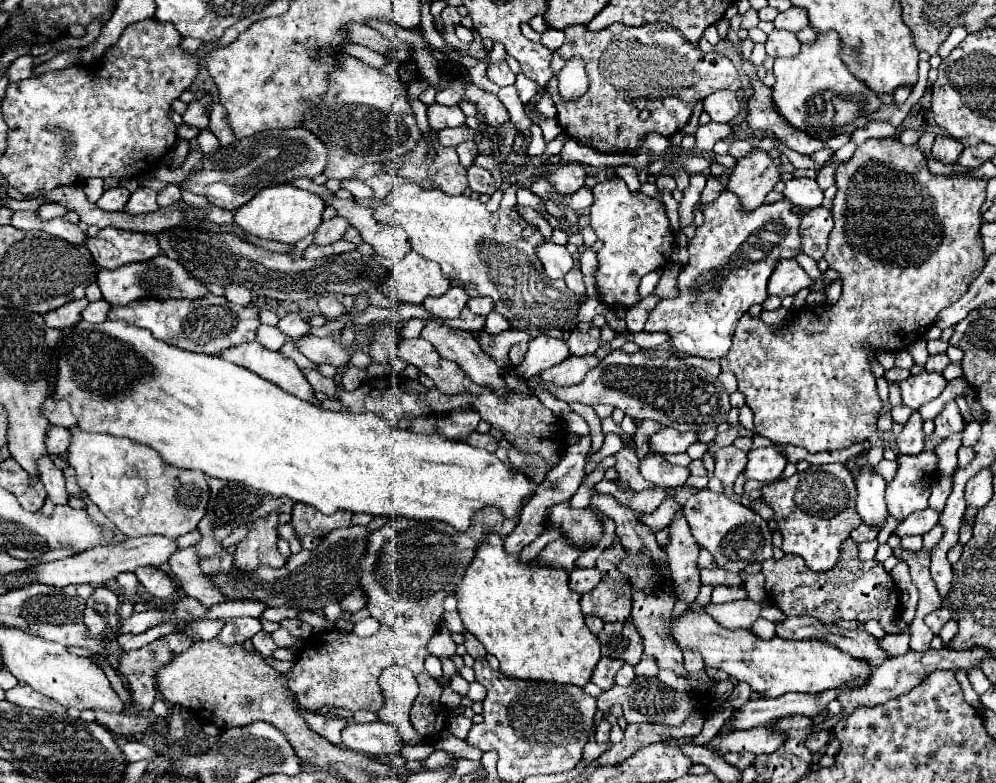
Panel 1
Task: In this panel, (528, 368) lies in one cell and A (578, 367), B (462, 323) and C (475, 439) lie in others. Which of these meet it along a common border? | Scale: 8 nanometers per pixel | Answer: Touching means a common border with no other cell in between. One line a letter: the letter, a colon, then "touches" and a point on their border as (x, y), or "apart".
A: touches (554, 365)
B: apart
C: apart

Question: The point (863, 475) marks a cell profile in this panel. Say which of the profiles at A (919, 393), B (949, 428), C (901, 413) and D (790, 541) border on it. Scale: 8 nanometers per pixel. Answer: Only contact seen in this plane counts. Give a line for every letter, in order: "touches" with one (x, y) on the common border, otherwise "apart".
A: apart
B: apart
C: apart
D: touches (856, 498)

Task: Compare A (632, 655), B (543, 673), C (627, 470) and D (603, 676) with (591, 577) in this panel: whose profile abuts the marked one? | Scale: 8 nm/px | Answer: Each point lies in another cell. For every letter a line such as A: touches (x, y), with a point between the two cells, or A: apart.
A: apart
B: touches (570, 587)
C: apart
D: apart

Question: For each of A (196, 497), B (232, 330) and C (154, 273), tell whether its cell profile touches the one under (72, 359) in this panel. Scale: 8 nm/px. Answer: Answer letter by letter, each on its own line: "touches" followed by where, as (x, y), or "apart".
A: touches (147, 446)
B: touches (160, 339)
C: apart

